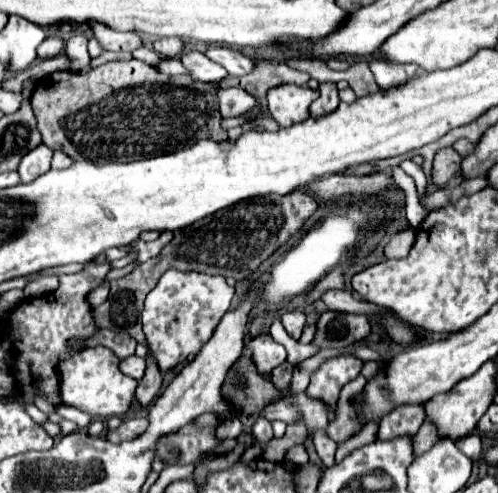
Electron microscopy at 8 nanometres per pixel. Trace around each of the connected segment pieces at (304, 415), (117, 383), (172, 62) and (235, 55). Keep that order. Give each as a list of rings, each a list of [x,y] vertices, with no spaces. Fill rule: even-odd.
[[[304,392],[286,396],[276,404],[268,404],[262,416],[270,422],[280,420],[284,424],[296,424],[304,420],[308,432],[316,432],[320,428],[328,428],[328,412],[320,400],[308,398]]]
[[[85,348],[78,354],[70,356],[66,362],[58,364],[58,380],[60,380],[60,396],[62,402],[74,406],[92,418],[106,418],[106,416],[122,416],[128,412],[132,404],[132,392],[136,390],[138,382],[128,378],[118,370],[118,362],[110,349]],[[104,350],[106,350],[104,352]],[[106,360],[106,361],[102,361]],[[70,378],[78,384],[70,384]]]
[[[165,59],[157,65],[159,72],[173,77],[176,75],[189,75],[189,71],[184,68],[182,63],[178,59]]]
[[[208,48],[206,56],[224,66],[230,76],[246,76],[254,70],[254,60],[232,48]]]

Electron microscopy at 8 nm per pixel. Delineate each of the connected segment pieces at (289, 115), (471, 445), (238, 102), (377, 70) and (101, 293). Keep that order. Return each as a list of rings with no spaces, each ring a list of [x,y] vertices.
[[[296,84],[278,86],[268,92],[268,112],[278,122],[278,126],[292,126],[310,116],[310,104],[316,98],[318,98],[318,90],[310,90],[308,86],[296,86]]]
[[[471,434],[454,440],[458,449],[472,461],[478,461],[482,452],[482,440],[479,435]]]
[[[216,88],[216,94],[220,104],[220,114],[224,118],[244,116],[248,112],[254,112],[258,106],[258,102],[240,88]]]
[[[384,58],[370,60],[370,70],[380,88],[398,86],[400,82],[408,82],[408,78],[416,76],[416,64],[394,64]]]
[[[104,282],[104,284],[100,284],[96,290],[88,292],[86,302],[88,302],[90,308],[96,308],[96,306],[100,306],[106,298],[108,298],[108,282]]]

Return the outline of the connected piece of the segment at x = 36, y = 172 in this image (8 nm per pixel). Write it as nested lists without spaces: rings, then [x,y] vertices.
[[[44,144],[36,146],[34,150],[30,150],[30,152],[22,158],[22,162],[20,162],[20,166],[18,166],[18,174],[20,174],[22,182],[32,182],[32,180],[36,180],[38,176],[46,174],[46,172],[50,170],[52,154],[54,154],[54,152],[52,152],[48,146],[44,146]]]

